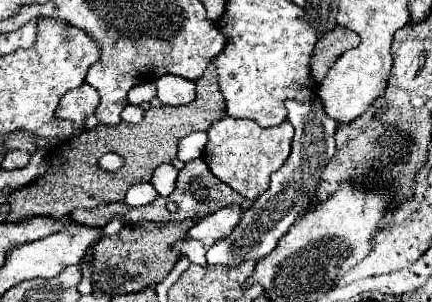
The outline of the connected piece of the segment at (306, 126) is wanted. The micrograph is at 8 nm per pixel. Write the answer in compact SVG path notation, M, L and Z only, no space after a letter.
M313 99L311 103L287 101L285 107L287 119L295 127L291 155L287 157L285 165L271 175L269 189L255 199L251 209L243 213L243 219L233 229L233 233L207 251L209 265L233 267L247 259L263 259L267 253L273 251L277 241L289 231L289 227L299 219L299 215L315 201L321 171L323 167L327 167L329 159L336 151L335 133L338 124L323 113L323 107L319 107L319 99Z

